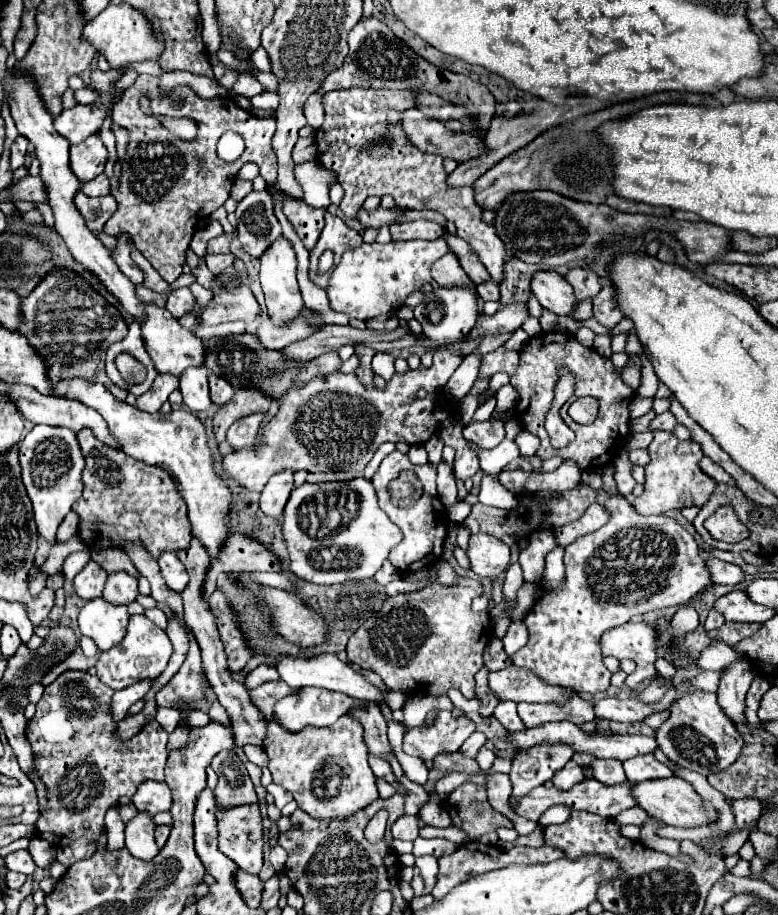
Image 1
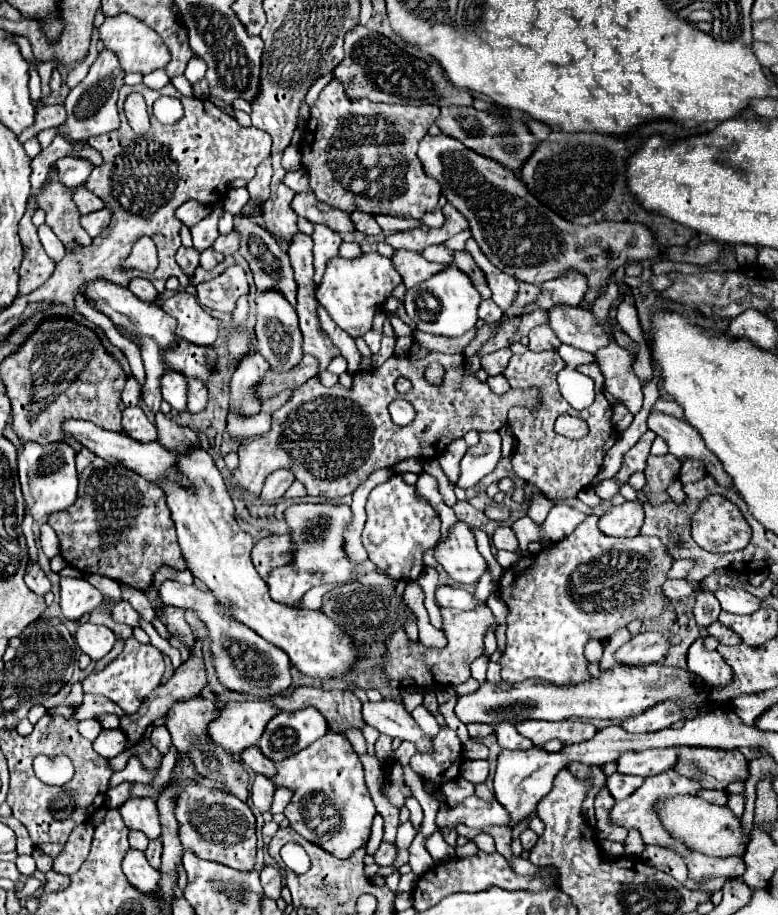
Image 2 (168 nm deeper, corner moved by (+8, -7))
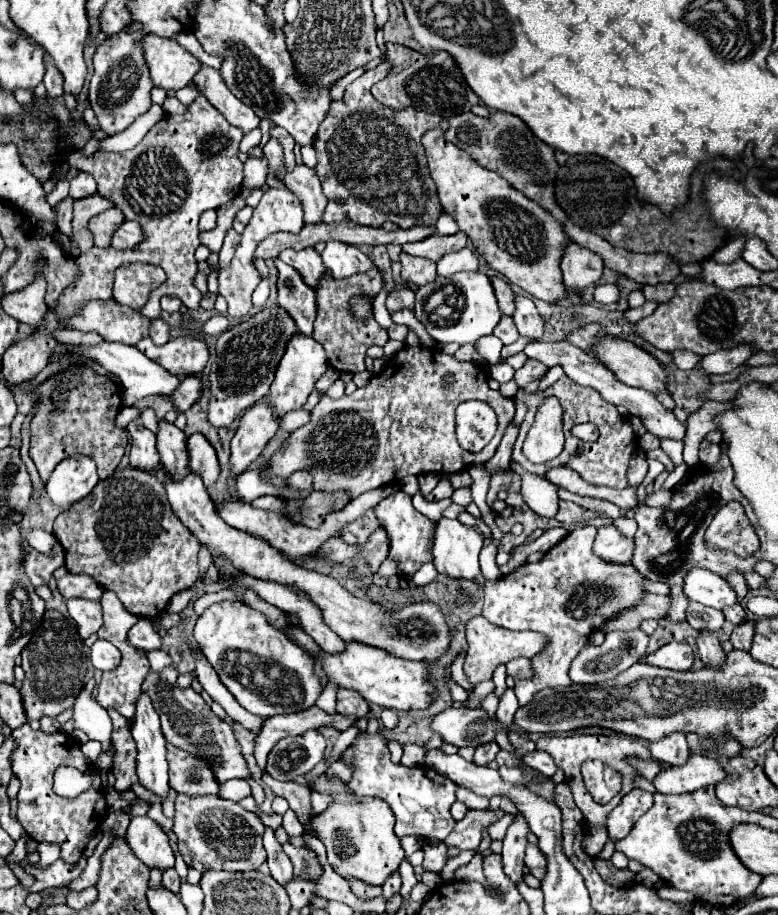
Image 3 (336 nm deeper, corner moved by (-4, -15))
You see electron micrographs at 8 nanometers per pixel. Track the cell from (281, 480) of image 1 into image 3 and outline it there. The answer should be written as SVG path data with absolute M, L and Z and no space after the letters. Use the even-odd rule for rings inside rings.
M294 472L288 478L288 488L296 492L306 492L312 488L312 476L308 472Z

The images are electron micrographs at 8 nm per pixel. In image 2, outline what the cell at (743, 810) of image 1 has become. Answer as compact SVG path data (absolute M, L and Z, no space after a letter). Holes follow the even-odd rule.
M730 794L730 798L728 798L728 808L730 808L738 818L742 818L742 814L744 814L744 802L746 802L746 796L744 796L744 794Z

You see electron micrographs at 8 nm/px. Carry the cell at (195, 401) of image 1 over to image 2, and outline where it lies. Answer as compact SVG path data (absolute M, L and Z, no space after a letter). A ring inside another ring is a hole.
M170 368L164 370L164 376L160 380L162 398L178 412L186 410L186 378L180 372L174 372Z

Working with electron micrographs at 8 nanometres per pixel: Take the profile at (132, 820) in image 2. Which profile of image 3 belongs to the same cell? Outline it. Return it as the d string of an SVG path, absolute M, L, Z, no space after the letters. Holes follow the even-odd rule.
M148 816L132 818L126 840L148 868L158 866L160 870L164 870L174 866L174 850L170 846L170 838L156 820Z

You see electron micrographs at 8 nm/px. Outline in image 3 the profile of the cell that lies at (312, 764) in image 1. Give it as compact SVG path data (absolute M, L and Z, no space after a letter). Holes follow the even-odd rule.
M326 772L314 776L314 780L308 782L308 788L332 798L332 804L322 814L312 816L310 822L312 832L316 832L326 846L328 864L332 870L340 876L358 878L372 886L384 884L384 880L398 870L400 860L404 858L400 840L394 834L394 816L388 804L372 796L358 800L352 792L348 792L348 782L340 780L338 776L328 776Z

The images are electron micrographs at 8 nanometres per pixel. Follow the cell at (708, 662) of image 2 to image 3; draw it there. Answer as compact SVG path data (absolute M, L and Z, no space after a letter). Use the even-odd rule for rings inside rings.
M700 632L698 656L700 656L702 664L708 668L720 668L726 664L726 654L714 632Z

